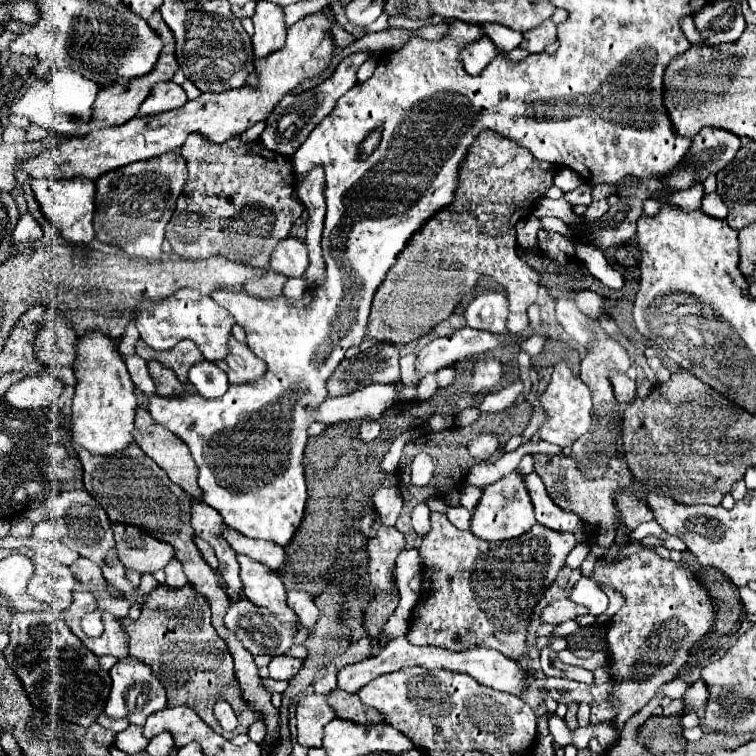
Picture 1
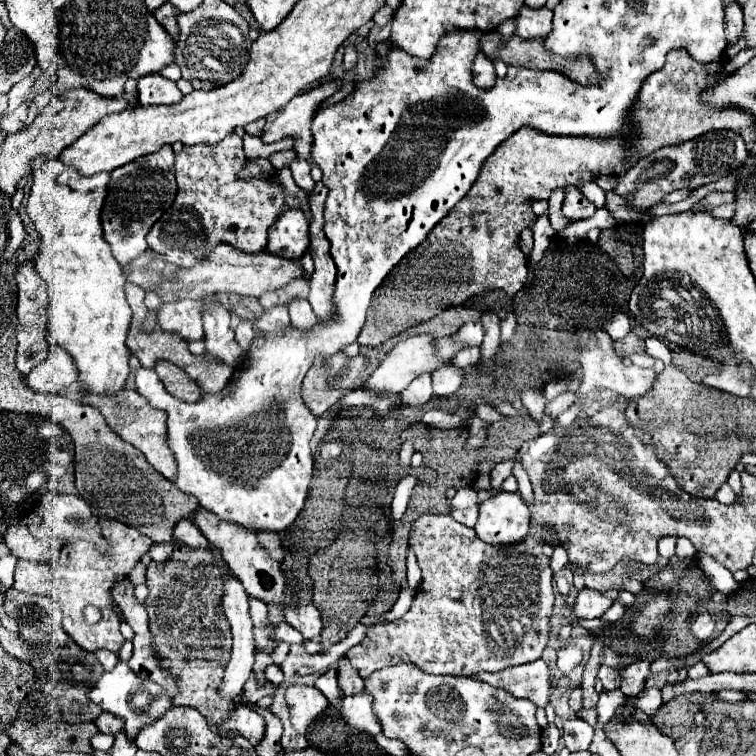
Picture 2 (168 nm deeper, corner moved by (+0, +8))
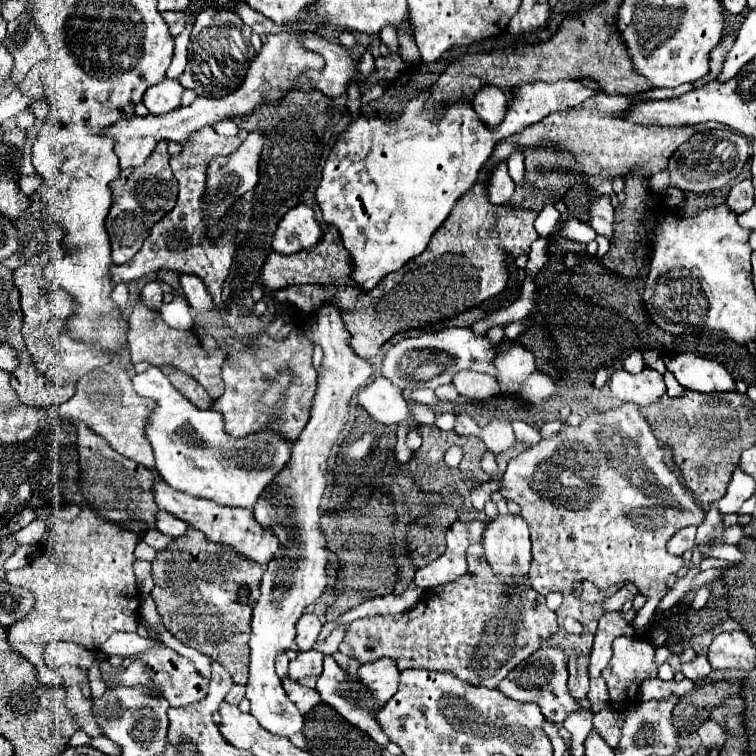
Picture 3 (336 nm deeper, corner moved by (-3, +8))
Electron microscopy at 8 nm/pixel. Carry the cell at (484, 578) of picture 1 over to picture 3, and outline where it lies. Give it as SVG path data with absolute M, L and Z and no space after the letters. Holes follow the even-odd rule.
M475 541L467 549L467 573L463 573L455 581L428 589L419 599L419 603L405 613L375 615L349 623L347 635L341 641L339 651L357 659L361 665L365 665L365 661L379 661L381 657L391 657L399 669L417 667L427 671L443 671L459 677L463 683L469 685L497 687L497 683L511 669L515 669L525 657L535 653L557 631L557 615L547 607L545 597L541 597L533 587L529 587L529 593L509 593L507 585L503 585L503 581L493 573L493 569L489 569L481 543Z

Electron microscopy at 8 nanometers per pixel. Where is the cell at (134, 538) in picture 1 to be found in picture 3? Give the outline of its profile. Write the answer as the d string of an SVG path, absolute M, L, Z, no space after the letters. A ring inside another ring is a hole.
M83 507L73 521L57 519L49 529L49 541L41 549L39 557L27 567L9 571L7 581L29 589L35 595L35 609L19 623L9 627L7 637L13 643L37 643L47 645L55 641L73 641L89 651L97 651L117 631L137 631L137 577L133 573L133 549L139 543L139 533L123 529L107 519L97 517L89 507Z

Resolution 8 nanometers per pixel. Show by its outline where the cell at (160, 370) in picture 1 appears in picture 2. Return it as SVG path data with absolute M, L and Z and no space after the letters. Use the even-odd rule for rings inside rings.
M158 361L156 363L156 373L160 377L160 381L164 383L164 387L178 399L188 401L188 403L196 403L200 397L200 387L174 363L170 361Z

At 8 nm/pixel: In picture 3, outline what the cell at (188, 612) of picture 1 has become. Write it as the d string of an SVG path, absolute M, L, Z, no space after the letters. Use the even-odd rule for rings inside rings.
M189 529L185 535L181 535L181 537L177 537L177 539L173 539L169 545L167 545L167 549L165 551L161 551L161 553L157 553L157 557L155 557L155 561L153 561L153 581L155 581L155 587L153 587L153 591L151 591L151 597L153 597L153 601L157 603L157 611L159 611L159 615L161 615L161 619L163 619L163 625L177 637L177 639L181 639L185 645L189 645L189 647L193 647L193 649L197 649L197 651L201 651L203 655L209 655L213 661L217 661L217 663L221 663L225 669L229 671L231 674L233 681L235 684L246 685L248 681L248 665L249 665L249 633L251 633L251 609L253 609L253 603L257 601L257 597L259 597L259 593L261 593L261 577L263 577L263 567L259 565L259 563L253 563L253 561L245 561L243 557L239 557L233 549L229 549L229 547L225 547L225 545L219 545L219 543L213 543L213 541L209 541L201 531L197 531L197 529ZM243 585L247 585L249 587L249 601L247 603L241 603L239 601L239 589L243 587Z

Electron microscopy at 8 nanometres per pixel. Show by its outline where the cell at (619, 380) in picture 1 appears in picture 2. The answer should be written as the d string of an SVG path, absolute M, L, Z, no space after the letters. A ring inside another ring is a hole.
M578 333L578 341L580 341L580 363L582 363L582 389L590 391L590 389L610 389L620 397L626 399L636 399L646 395L656 379L656 371L654 369L628 369L620 357L616 357L614 353L606 353L606 341L612 341L608 333Z

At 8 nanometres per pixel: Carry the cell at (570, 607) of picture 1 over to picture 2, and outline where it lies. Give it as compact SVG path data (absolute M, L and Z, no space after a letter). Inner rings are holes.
M582 589L578 593L578 601L574 603L574 611L582 619L596 619L596 617L602 617L610 609L612 603L614 599L604 597L600 591Z

